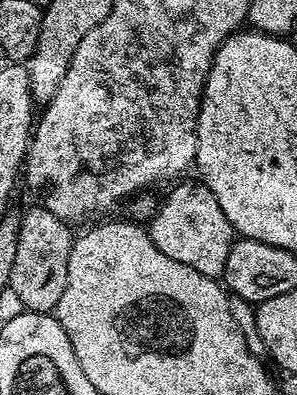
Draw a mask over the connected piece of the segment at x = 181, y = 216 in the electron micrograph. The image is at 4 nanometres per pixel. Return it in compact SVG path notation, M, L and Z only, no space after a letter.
M175 182L169 188L171 191L167 193L166 200L157 204L153 217L148 220L150 236L156 249L172 257L172 261L180 261L180 265L188 265L188 269L196 269L196 273L218 279L224 273L228 249L232 249L236 232L206 183L182 182Z

